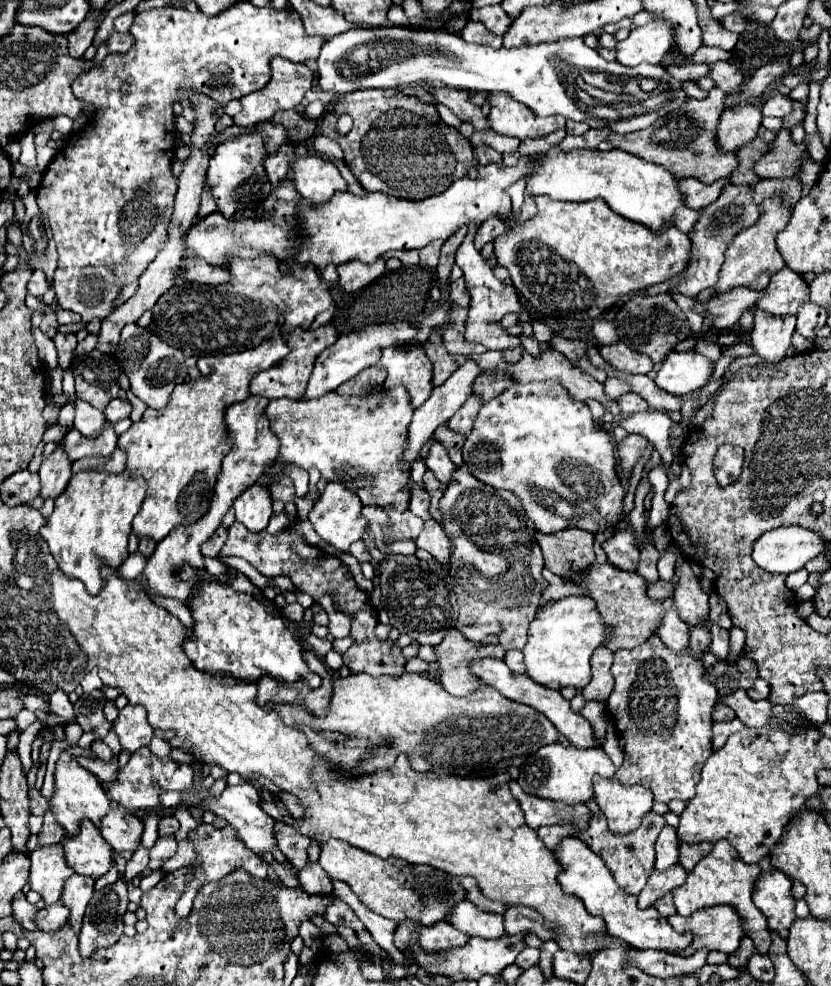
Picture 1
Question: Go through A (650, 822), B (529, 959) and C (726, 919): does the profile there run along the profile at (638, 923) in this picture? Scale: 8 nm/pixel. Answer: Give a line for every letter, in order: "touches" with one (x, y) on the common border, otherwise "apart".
A: touches (602, 859)
B: apart
C: touches (681, 932)

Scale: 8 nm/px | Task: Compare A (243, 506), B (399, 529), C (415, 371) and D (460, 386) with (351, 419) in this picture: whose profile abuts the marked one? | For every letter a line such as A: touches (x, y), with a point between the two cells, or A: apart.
A: touches (268, 487)
B: touches (395, 508)
C: touches (404, 389)
D: touches (406, 436)

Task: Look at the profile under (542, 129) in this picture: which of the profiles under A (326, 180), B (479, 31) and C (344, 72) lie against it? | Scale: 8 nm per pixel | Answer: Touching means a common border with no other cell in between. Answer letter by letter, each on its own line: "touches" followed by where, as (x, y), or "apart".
A: apart
B: apart
C: touches (527, 105)

